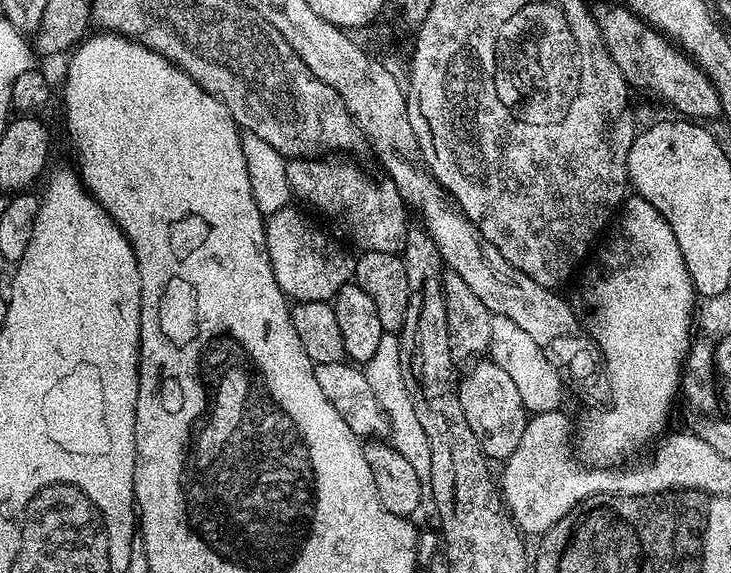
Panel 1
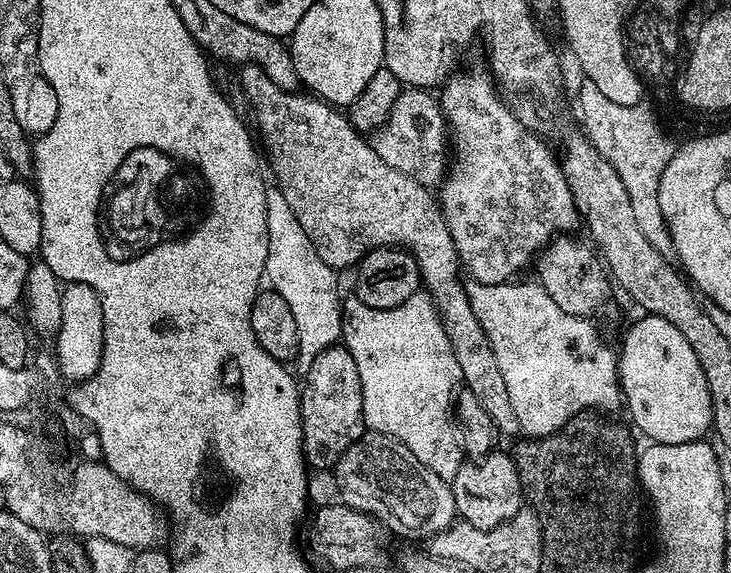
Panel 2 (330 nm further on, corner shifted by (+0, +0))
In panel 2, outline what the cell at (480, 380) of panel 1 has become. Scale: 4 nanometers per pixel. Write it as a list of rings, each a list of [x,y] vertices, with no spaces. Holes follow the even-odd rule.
[[[503,450],[491,452],[475,462],[461,463],[458,474],[450,483],[457,517],[465,524],[478,526],[478,530],[489,532],[502,526],[510,518],[514,518],[514,514],[520,512],[526,500],[525,490],[520,485],[516,461],[509,453],[507,456]]]

